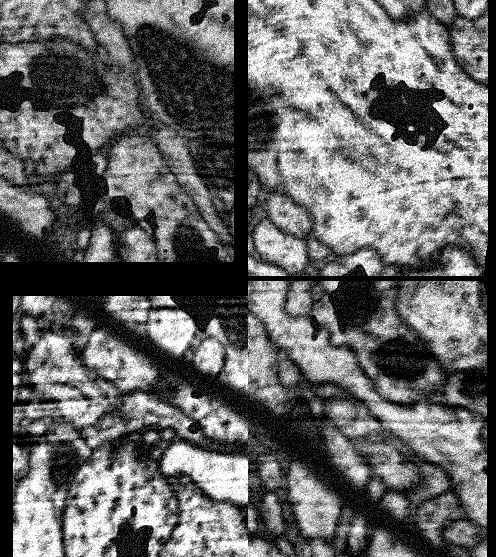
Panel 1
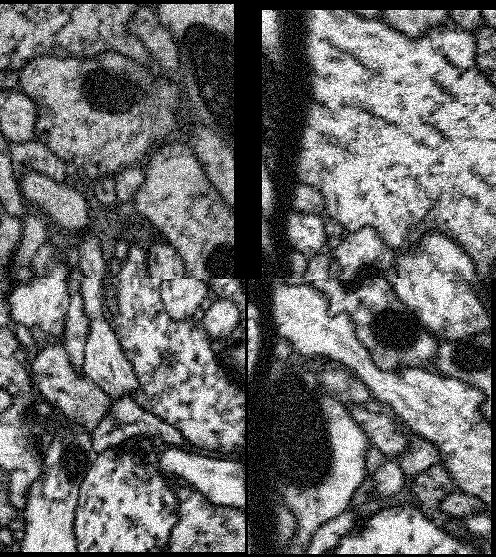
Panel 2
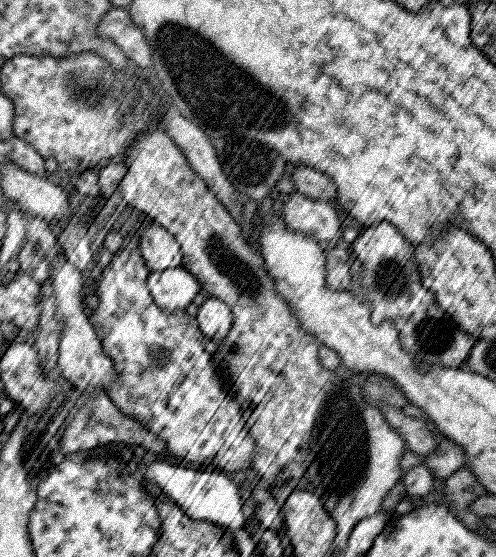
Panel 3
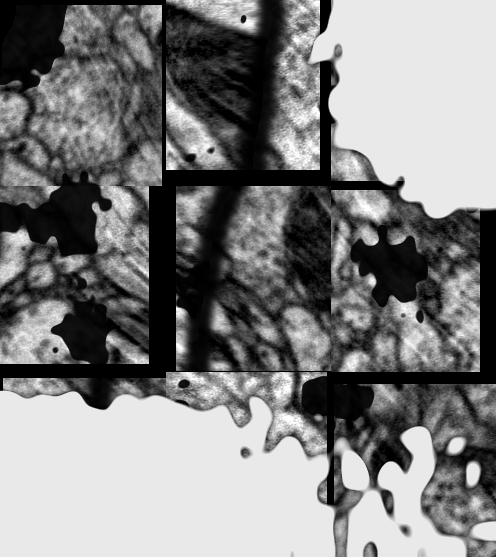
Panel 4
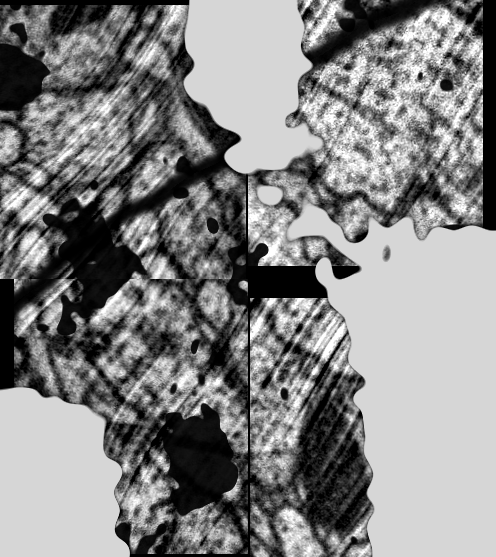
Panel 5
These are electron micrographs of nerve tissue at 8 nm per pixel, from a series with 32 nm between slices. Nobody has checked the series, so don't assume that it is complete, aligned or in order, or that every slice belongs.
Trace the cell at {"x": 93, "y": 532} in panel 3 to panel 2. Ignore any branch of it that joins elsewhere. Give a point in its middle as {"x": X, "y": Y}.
{"x": 123, "y": 518}

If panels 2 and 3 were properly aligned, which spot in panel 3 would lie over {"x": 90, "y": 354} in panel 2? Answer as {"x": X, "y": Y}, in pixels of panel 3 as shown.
{"x": 66, "y": 351}

